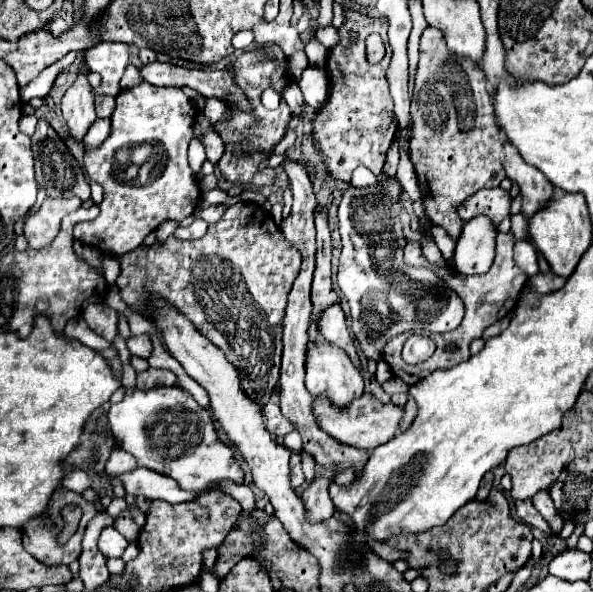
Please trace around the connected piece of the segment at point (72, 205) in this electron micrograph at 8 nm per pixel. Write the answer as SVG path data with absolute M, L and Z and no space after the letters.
M46 198L44 204L40 206L40 210L30 216L26 220L26 226L24 226L24 236L30 244L30 248L34 250L44 250L46 246L50 246L50 242L56 238L58 230L60 230L60 220L78 210L82 204L82 200L78 198L58 198L58 200L52 200L52 198Z

